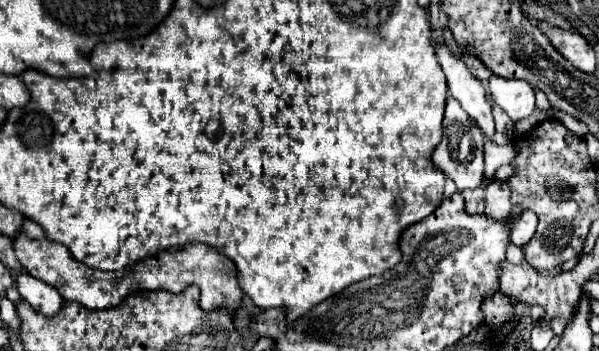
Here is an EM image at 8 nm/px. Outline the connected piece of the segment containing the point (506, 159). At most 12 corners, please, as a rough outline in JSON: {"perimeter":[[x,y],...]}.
{"perimeter":[[484,138],[486,178],[494,170],[510,164],[514,158],[512,144],[496,144]]}

